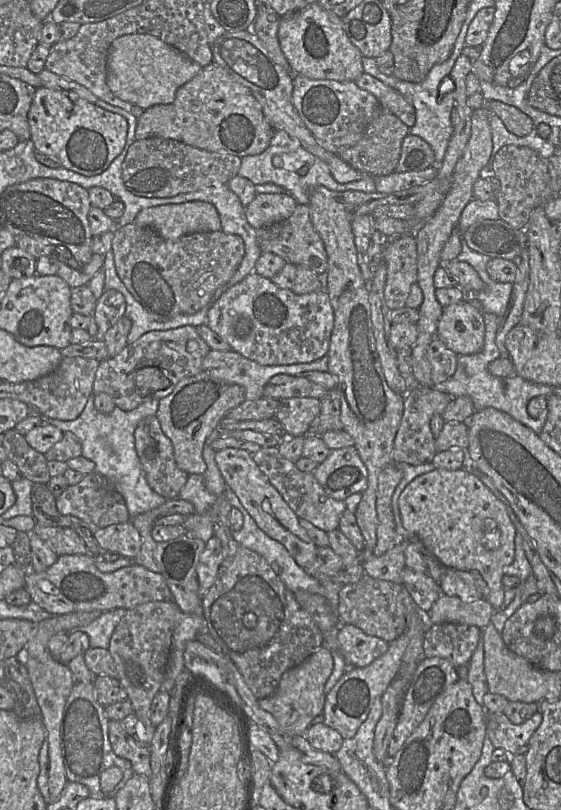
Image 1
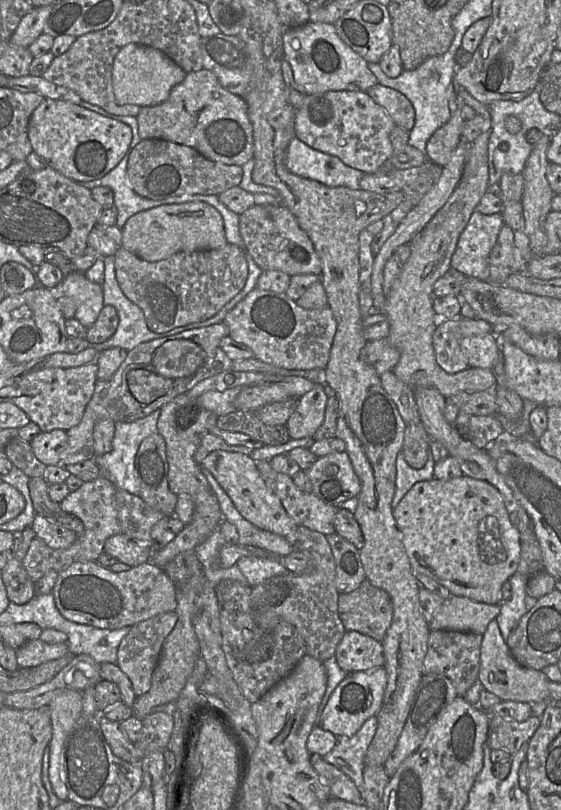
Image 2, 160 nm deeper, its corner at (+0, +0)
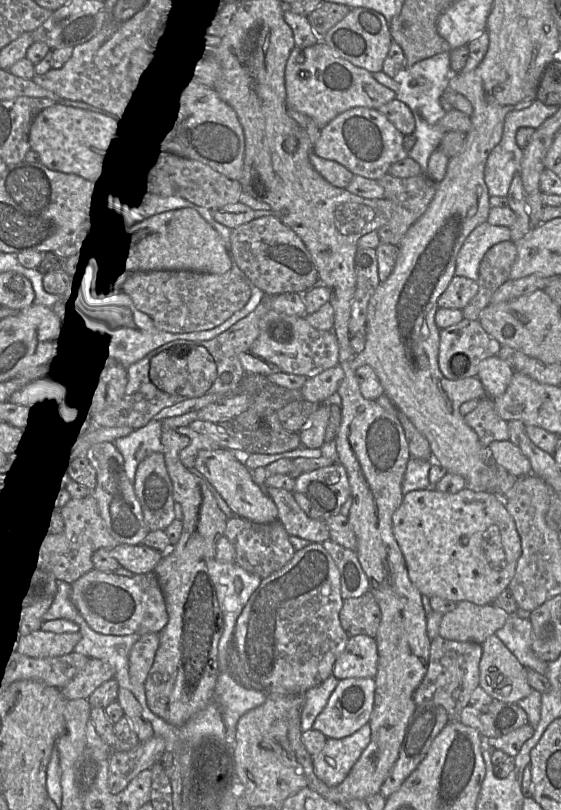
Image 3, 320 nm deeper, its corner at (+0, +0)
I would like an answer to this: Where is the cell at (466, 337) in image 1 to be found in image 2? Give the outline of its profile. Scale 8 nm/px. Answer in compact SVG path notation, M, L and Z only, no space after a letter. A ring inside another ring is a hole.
M494 333L464 337L460 346L470 367L493 369L501 352L501 343Z

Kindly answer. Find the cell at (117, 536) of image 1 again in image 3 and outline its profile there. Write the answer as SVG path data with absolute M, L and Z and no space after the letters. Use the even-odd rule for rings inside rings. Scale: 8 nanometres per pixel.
M118 544L110 549L110 556L118 561L121 567L133 574L154 572L163 554L144 544L132 546Z

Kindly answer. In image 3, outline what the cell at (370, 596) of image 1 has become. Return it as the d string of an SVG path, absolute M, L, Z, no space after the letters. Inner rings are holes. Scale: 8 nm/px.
M368 591L360 597L343 600L339 621L348 637L367 635L375 638L381 622L381 610Z

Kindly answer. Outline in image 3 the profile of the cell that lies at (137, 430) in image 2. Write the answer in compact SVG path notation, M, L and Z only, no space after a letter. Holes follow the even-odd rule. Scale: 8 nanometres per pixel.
M152 419L146 426L116 440L115 446L123 457L125 473L133 486L139 463L153 452L163 453L161 432L162 422Z

